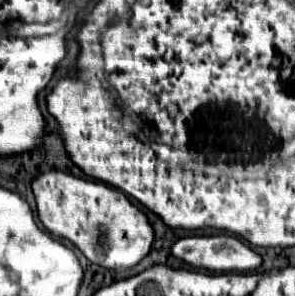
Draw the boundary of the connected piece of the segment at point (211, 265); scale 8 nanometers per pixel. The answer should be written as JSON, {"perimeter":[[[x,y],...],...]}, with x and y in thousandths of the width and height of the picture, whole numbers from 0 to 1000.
{"perimeter":[[[790,794],[620,801],[580,834],[580,855],[654,902],[688,902],[736,922],[864,916],[892,889],[878,855]]]}

